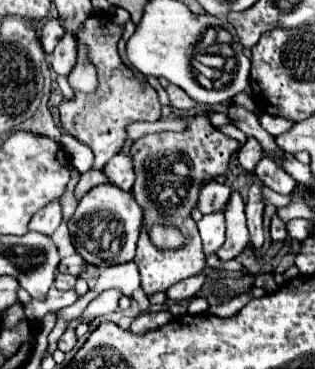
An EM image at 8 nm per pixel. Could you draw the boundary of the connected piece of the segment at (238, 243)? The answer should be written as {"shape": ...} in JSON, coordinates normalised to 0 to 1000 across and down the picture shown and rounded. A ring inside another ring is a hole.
{"shape":[[[740,520],[727,542],[721,580],[721,645],[714,661],[689,678],[689,694],[702,710],[752,699],[790,661],[790,629],[778,612],[778,553],[765,526]]]}

